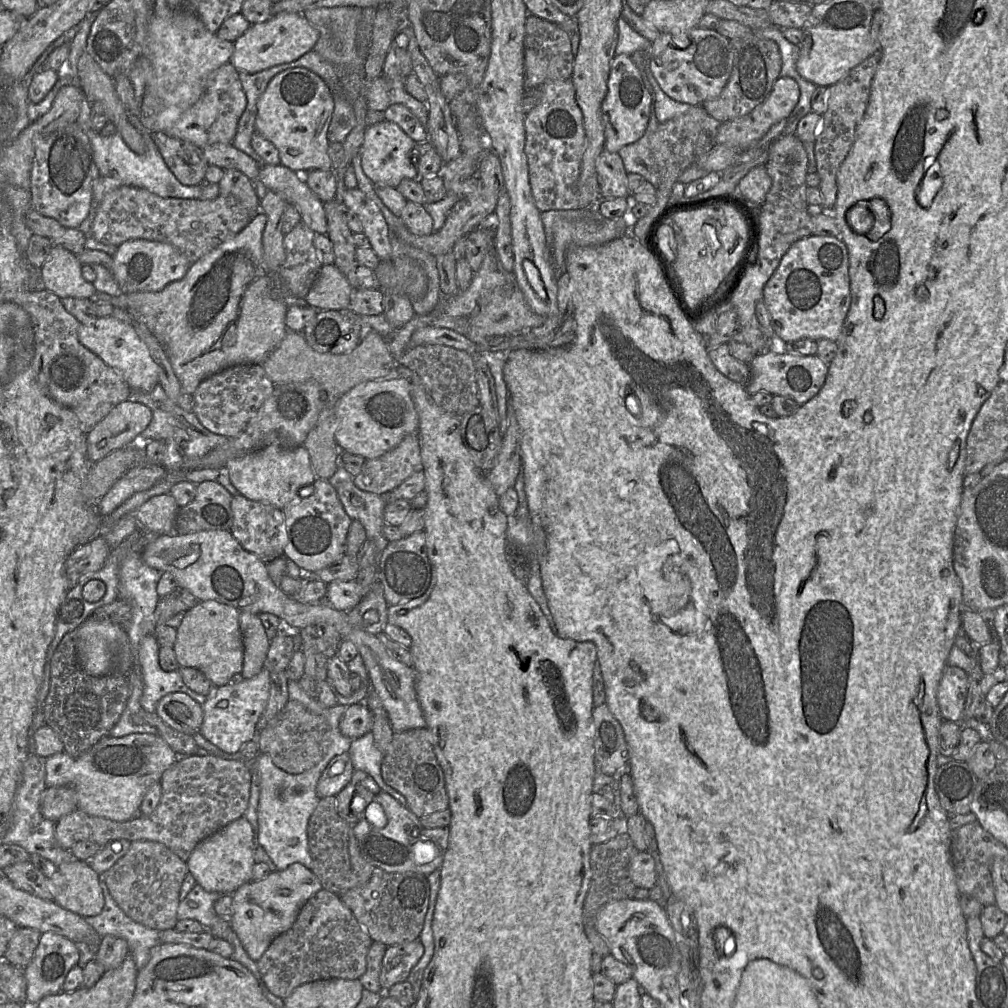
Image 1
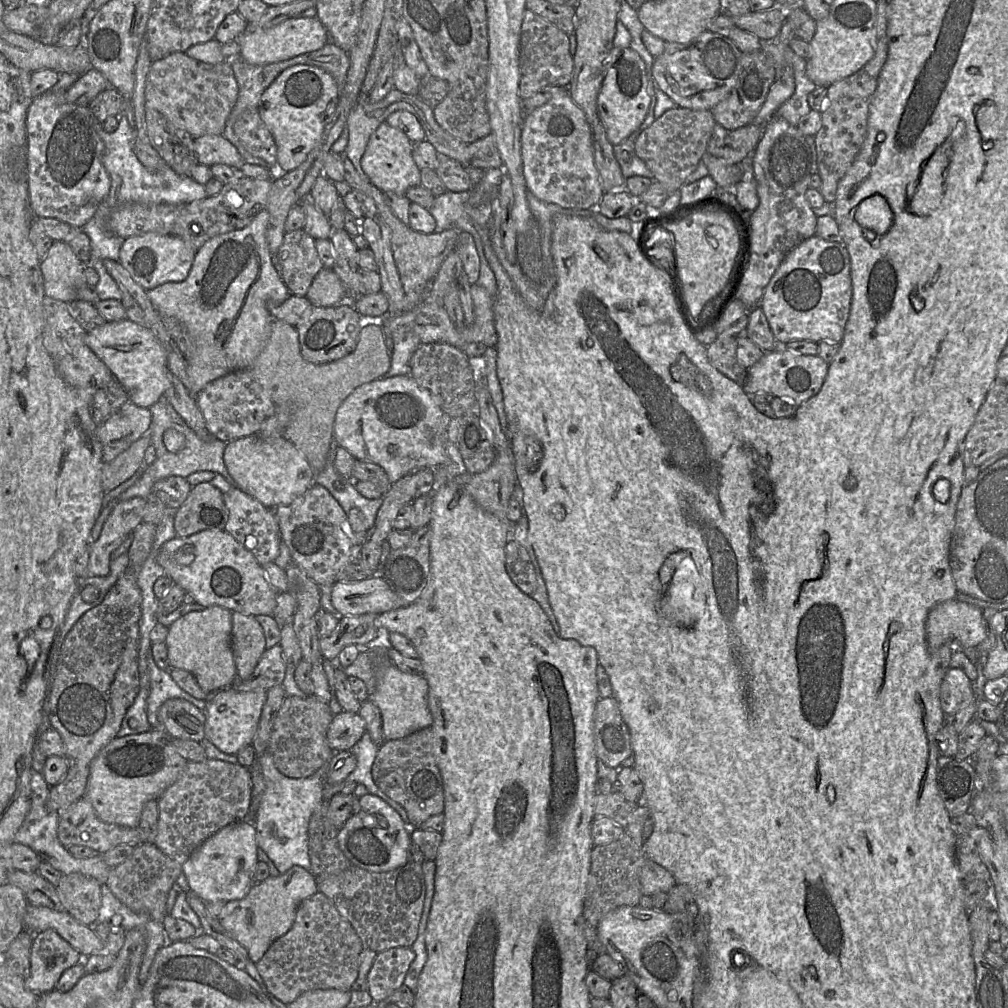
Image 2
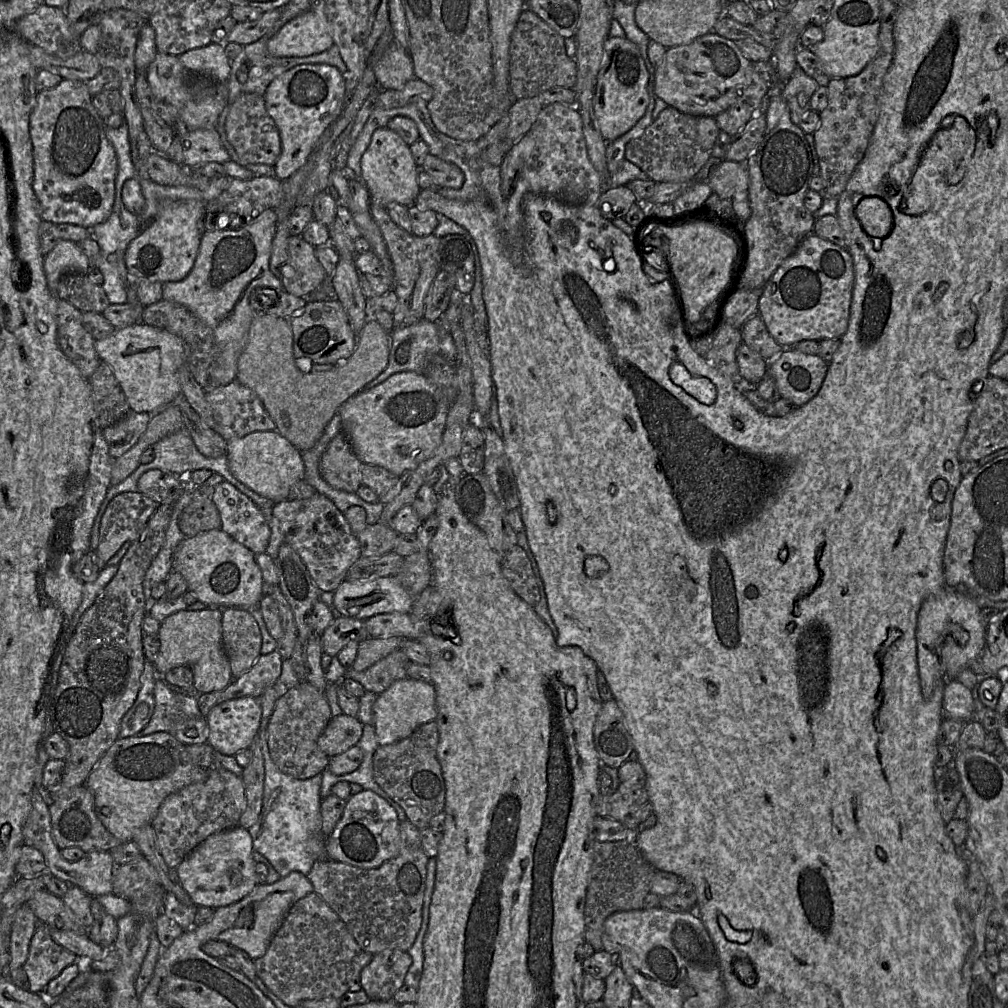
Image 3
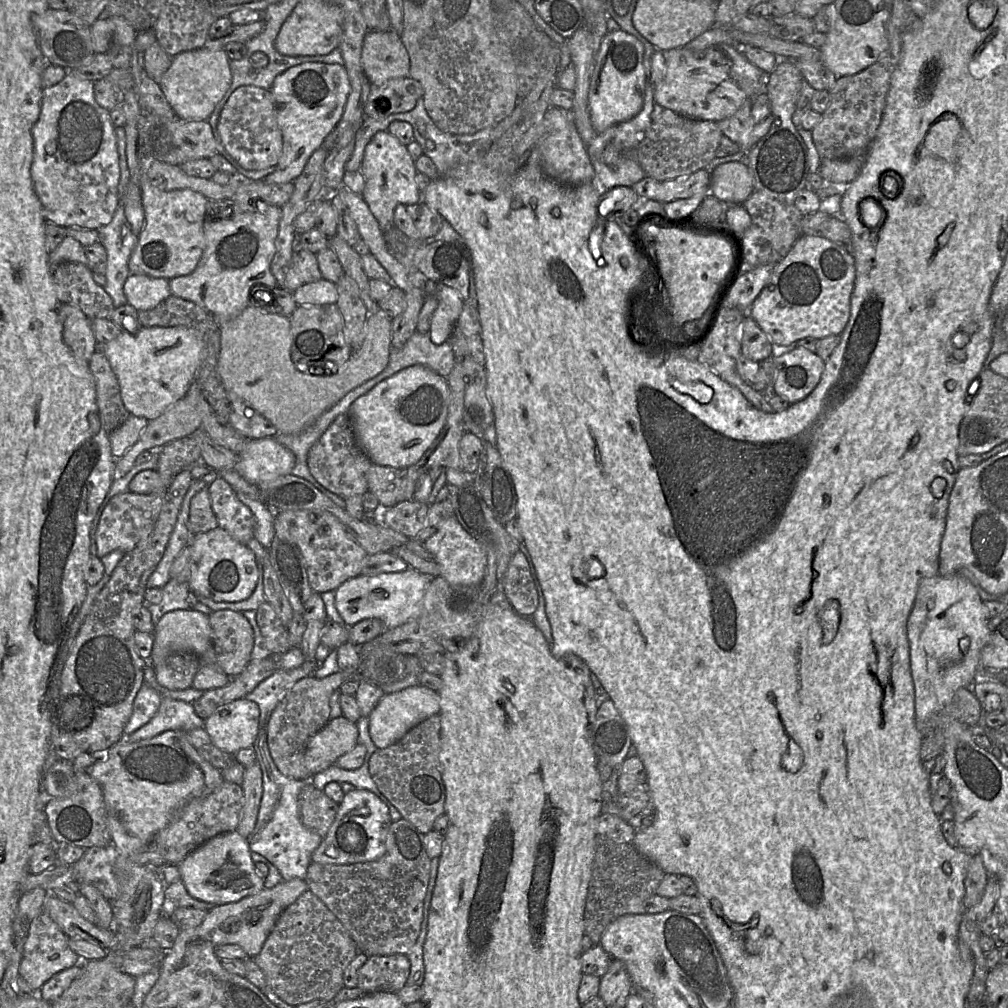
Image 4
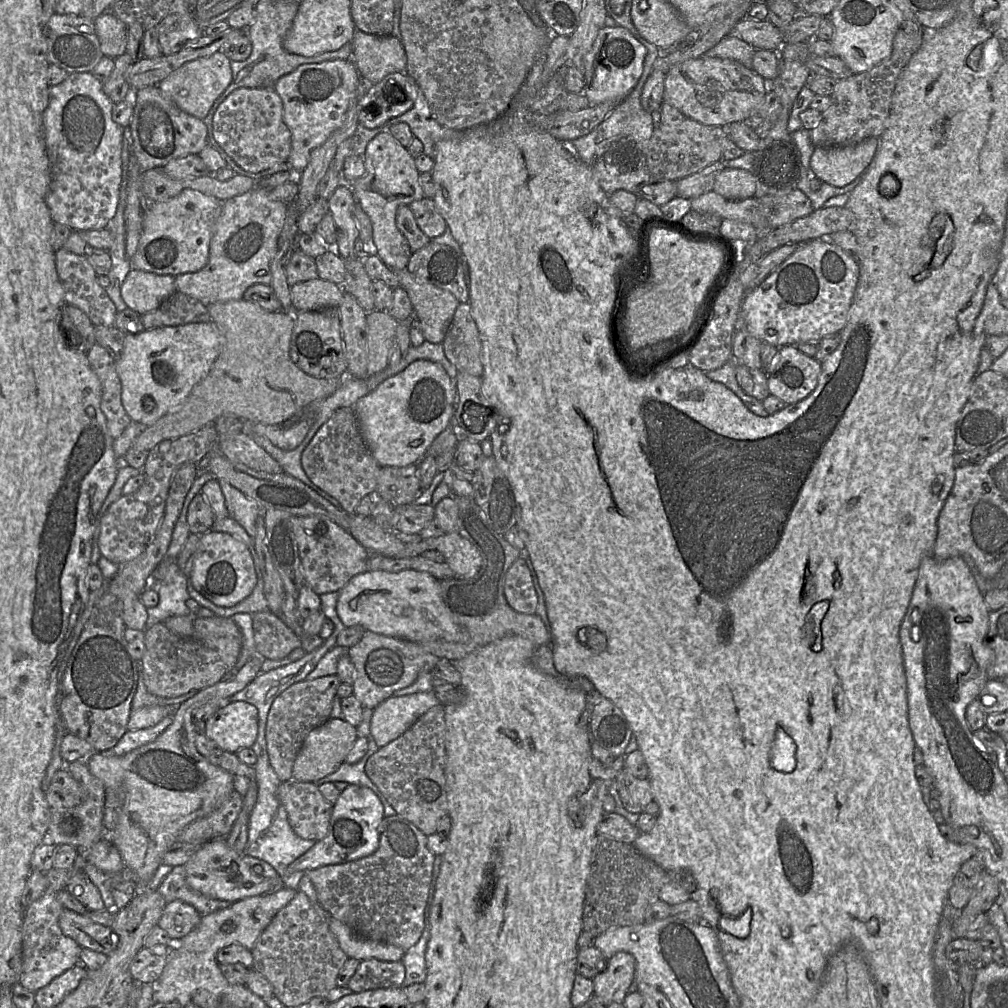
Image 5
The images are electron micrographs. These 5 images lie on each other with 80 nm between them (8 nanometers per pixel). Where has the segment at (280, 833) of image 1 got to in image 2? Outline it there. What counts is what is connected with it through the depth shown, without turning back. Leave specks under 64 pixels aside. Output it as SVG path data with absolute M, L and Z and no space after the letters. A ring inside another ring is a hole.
M267 748L262 756L256 758L256 764L261 768L265 783L265 791L254 819L257 846L267 854L280 874L296 865L310 871L308 827L315 809L323 803L330 763L325 763L310 777L289 778L278 771Z

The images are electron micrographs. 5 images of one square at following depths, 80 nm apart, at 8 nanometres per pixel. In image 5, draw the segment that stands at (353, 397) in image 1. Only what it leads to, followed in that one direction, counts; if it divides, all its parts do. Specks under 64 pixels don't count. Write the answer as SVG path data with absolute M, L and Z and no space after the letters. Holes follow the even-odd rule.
M416 360L380 383L354 405L361 435L381 467L418 466L434 439L452 426L456 388L444 368L430 360Z

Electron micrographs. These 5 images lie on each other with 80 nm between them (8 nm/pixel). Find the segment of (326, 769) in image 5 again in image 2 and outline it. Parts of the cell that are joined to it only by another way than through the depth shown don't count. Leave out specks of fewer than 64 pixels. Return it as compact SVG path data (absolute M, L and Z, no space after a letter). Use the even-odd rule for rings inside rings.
M342 711L333 716L327 730L327 743L333 752L350 750L366 732L366 722L359 713Z

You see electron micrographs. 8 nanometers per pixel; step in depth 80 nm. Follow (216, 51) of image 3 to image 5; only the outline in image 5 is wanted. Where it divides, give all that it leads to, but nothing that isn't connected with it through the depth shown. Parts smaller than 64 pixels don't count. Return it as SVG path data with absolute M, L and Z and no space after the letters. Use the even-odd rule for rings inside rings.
M220 50L208 57L200 57L185 63L160 82L164 98L173 102L182 111L203 120L214 102L223 94L232 81L231 60Z

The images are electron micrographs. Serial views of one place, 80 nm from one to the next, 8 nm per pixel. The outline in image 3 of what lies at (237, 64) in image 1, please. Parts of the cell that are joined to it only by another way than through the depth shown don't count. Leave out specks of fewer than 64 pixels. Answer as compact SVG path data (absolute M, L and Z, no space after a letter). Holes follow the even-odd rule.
M312 9L286 22L268 43L273 57L303 57L321 53L334 44L327 24Z

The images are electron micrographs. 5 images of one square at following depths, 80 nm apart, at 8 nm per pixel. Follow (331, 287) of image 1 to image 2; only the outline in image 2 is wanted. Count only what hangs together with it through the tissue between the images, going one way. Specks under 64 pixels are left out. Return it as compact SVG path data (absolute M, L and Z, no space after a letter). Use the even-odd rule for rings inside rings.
M323 267L305 295L311 305L331 307L348 301L349 293L333 268Z

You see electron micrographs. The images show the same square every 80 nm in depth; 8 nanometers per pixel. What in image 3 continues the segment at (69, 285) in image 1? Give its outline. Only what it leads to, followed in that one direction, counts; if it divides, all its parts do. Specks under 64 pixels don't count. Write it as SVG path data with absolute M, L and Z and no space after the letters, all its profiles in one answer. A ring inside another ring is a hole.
M62 239L44 257L43 267L48 287L56 295L62 275L68 272L86 274L89 264L77 243Z

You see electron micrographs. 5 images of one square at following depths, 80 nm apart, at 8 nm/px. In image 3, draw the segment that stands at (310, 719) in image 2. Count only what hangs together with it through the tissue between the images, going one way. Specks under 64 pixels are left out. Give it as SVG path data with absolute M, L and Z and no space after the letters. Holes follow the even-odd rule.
M308 681L289 689L278 701L268 723L268 747L271 758L284 774L306 780L328 768L328 757L318 746L318 739L332 718L325 693Z

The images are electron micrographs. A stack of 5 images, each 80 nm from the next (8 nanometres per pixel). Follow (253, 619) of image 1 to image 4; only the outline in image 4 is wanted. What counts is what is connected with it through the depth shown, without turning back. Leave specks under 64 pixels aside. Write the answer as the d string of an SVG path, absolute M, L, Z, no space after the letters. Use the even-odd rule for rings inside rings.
M224 609L209 615L217 663L225 674L235 677L251 660L253 628L242 612Z

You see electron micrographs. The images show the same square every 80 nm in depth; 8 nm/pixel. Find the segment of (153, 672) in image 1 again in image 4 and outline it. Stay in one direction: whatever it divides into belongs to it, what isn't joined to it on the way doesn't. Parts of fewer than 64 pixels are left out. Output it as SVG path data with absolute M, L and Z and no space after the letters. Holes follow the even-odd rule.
M161 697L161 704L154 717L144 726L128 736L125 741L137 742L152 738L167 730L184 730L204 727L204 720L200 718L192 703L170 697Z

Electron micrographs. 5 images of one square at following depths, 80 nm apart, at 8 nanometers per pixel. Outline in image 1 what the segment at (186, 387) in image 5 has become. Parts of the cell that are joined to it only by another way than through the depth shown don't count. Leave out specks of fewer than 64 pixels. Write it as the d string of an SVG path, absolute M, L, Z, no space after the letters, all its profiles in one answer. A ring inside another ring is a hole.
M99 317L92 325L81 324L78 339L107 365L117 370L133 392L151 392L159 384L159 367L135 329L115 317Z

